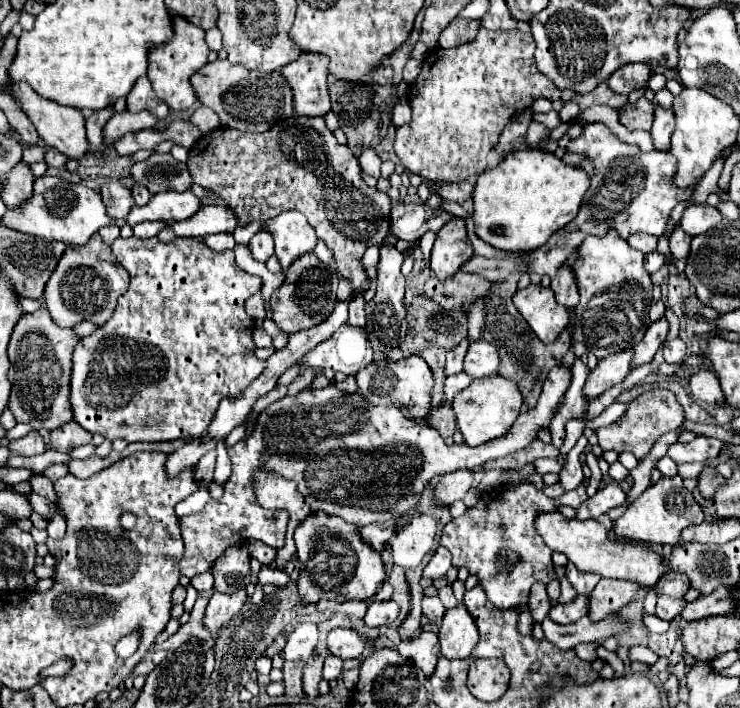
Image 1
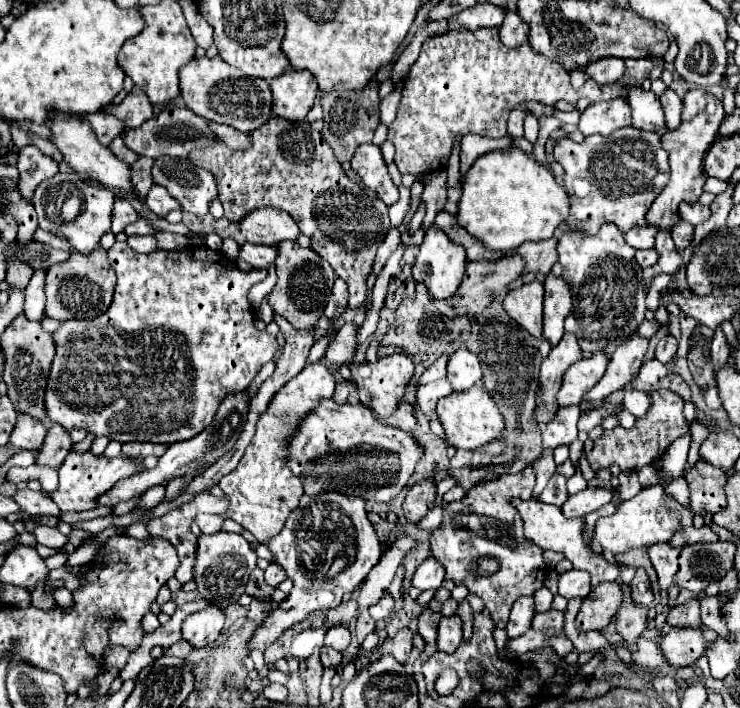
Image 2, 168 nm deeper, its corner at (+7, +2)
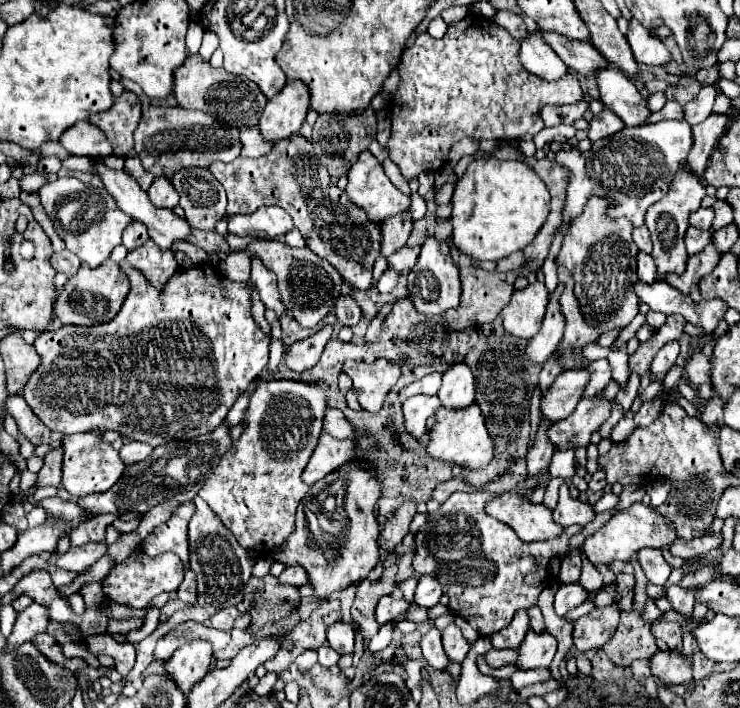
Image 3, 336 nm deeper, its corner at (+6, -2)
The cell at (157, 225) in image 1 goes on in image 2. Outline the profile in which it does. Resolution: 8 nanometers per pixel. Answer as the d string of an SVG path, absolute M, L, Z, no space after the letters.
M130 236L128 246L136 252L142 252L142 254L150 254L150 252L158 250L158 242L154 236Z

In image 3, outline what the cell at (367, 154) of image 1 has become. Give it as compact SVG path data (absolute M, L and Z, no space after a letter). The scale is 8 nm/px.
M363 150L357 162L349 170L349 184L347 194L349 198L367 210L369 220L381 222L397 212L403 212L409 206L409 196L401 194L385 176L383 166L379 160L369 152Z

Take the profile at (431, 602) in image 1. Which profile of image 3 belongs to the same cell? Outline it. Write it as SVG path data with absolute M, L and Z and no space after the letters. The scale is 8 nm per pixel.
M435 626L429 628L429 632L421 638L421 650L423 650L423 658L427 660L429 666L437 668L437 670L445 670L449 664L449 658L443 652L441 646L441 630L437 630Z

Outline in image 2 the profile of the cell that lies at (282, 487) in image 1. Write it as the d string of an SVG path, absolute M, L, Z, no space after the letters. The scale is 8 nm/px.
M316 362L316 364L306 364L298 376L294 376L272 396L268 404L268 412L260 414L258 418L256 436L252 438L252 444L246 448L246 454L240 460L238 468L218 482L218 486L230 500L228 510L218 516L198 516L196 520L198 528L204 534L218 532L224 520L238 522L258 542L270 540L272 536L276 536L276 532L284 528L288 512L296 508L296 500L300 500L300 496L304 494L302 482L288 468L288 440L294 438L302 420L314 408L318 408L324 398L332 398L334 388L336 388L336 378L330 374L330 370L324 364Z

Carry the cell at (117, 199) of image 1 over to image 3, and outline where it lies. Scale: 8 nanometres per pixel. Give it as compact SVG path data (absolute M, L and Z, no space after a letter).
M133 220L133 222L129 224L129 228L125 228L125 232L123 232L123 246L129 248L129 250L139 248L145 240L149 240L147 228L145 228L139 220Z

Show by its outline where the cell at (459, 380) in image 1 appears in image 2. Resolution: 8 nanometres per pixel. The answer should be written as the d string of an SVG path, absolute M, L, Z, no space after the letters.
M438 380L438 382L432 382L432 384L424 384L424 386L418 386L416 390L416 402L420 406L420 410L428 416L428 418L434 418L436 416L436 402L444 396L452 394L452 386L448 384L448 380Z

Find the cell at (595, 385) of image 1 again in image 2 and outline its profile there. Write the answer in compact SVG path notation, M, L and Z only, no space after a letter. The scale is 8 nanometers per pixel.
M602 352L592 354L588 360L580 360L572 364L562 378L560 392L556 396L558 406L574 406L580 404L582 396L604 376L608 366L608 358Z

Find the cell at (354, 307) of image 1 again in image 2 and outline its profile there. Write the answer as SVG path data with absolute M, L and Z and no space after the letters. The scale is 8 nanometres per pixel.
M276 116L268 118L258 130L252 134L254 146L246 152L234 152L230 150L222 140L216 142L216 146L206 150L192 152L190 160L196 166L208 168L216 176L216 182L220 184L220 200L224 206L224 218L230 222L240 222L246 212L252 212L254 208L274 206L286 210L298 224L300 232L310 238L312 250L320 254L320 258L328 260L342 280L346 280L350 290L350 306L358 308L366 300L366 278L372 272L374 256L380 246L380 240L384 240L384 232L390 228L388 220L388 206L382 200L370 198L364 188L360 188L356 182L352 182L340 162L336 162L330 146L324 142L322 134L318 130L312 130L308 122L288 122L280 120Z

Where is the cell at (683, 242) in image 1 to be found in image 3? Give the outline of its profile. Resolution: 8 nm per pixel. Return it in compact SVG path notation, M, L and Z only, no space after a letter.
M689 226L687 232L685 232L685 246L687 246L689 256L701 252L701 248L705 248L709 244L709 240L711 240L709 230L697 230L697 228Z

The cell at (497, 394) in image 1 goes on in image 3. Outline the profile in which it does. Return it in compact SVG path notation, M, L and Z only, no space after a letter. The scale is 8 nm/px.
M477 404L459 410L439 408L435 412L435 426L431 430L431 440L427 442L427 452L437 460L445 460L459 466L469 466L469 468L487 466L491 462L491 454L495 452L495 444L485 428L485 418L481 414L481 408Z

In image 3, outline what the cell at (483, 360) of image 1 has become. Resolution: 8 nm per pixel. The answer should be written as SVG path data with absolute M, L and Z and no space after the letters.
M465 362L449 366L443 374L439 400L447 408L465 408L475 400L475 378Z

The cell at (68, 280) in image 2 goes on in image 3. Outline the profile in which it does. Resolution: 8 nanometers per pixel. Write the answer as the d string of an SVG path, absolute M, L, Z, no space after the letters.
M105 260L105 264L93 270L83 264L79 272L71 276L67 284L61 288L57 304L53 304L53 312L63 324L77 324L77 326L103 324L115 318L127 292L129 292L129 280L113 260Z

